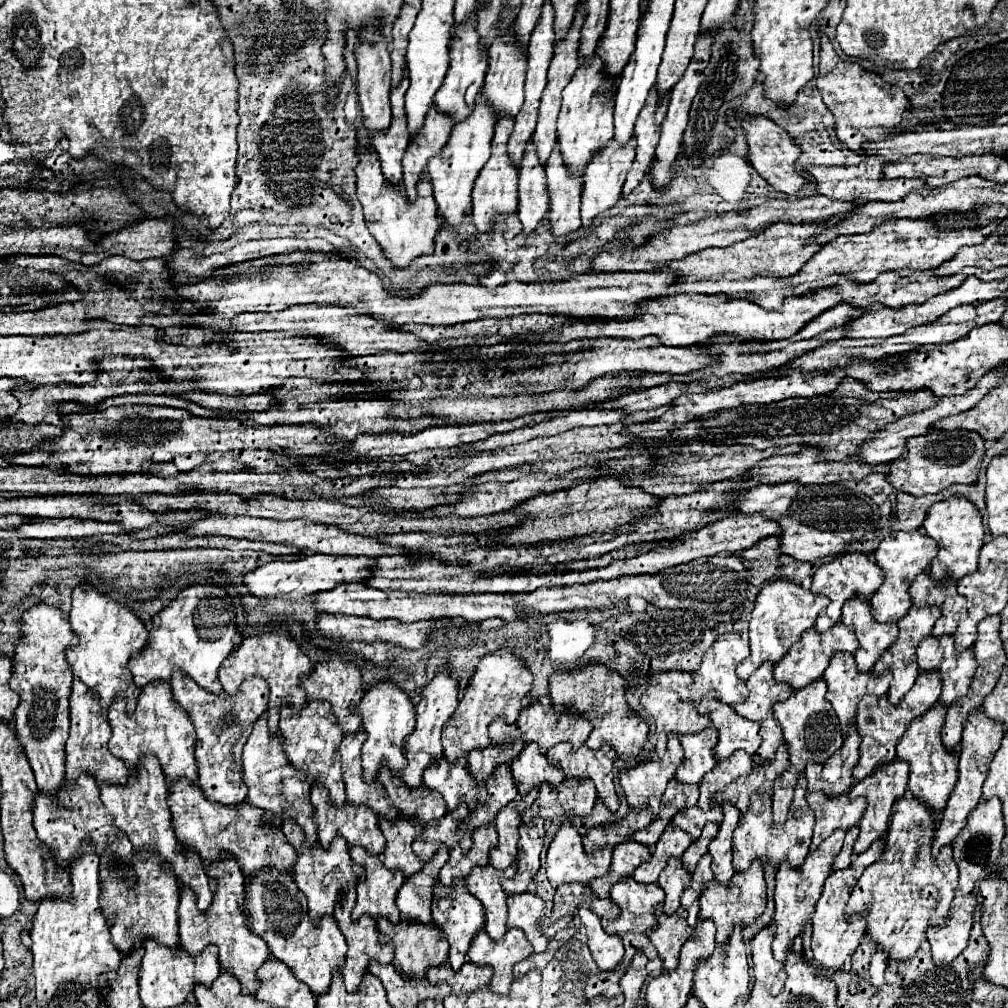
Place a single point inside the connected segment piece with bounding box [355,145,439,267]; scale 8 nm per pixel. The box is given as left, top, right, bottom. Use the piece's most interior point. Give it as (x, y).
(405, 229)

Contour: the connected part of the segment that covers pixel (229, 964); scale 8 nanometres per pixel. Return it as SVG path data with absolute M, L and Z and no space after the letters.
M221 859L221 863L207 867L207 877L211 879L213 887L213 903L209 905L209 911L197 911L197 899L193 899L193 891L189 891L189 887L181 887L181 907L177 909L179 943L189 955L201 953L209 943L217 945L221 967L239 979L245 993L255 993L259 987L255 971L267 961L269 947L247 927L247 917L243 913L245 875L241 875L241 869L237 863L233 863L233 859Z

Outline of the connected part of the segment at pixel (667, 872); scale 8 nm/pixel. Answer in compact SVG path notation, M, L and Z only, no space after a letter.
M677 857L669 859L669 863L665 865L665 869L659 875L657 885L665 891L665 901L663 901L663 911L667 915L675 913L679 907L679 897L683 893L683 887L689 885L691 881L691 873L687 873L681 865L681 861Z

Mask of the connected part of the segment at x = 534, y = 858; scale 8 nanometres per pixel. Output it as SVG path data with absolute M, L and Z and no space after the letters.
M533 817L533 825L521 825L519 827L519 853L517 853L517 873L513 879L501 879L501 887L505 893L523 893L527 891L531 879L539 871L539 855L543 849L543 839L545 839L545 829L543 829L543 819Z

